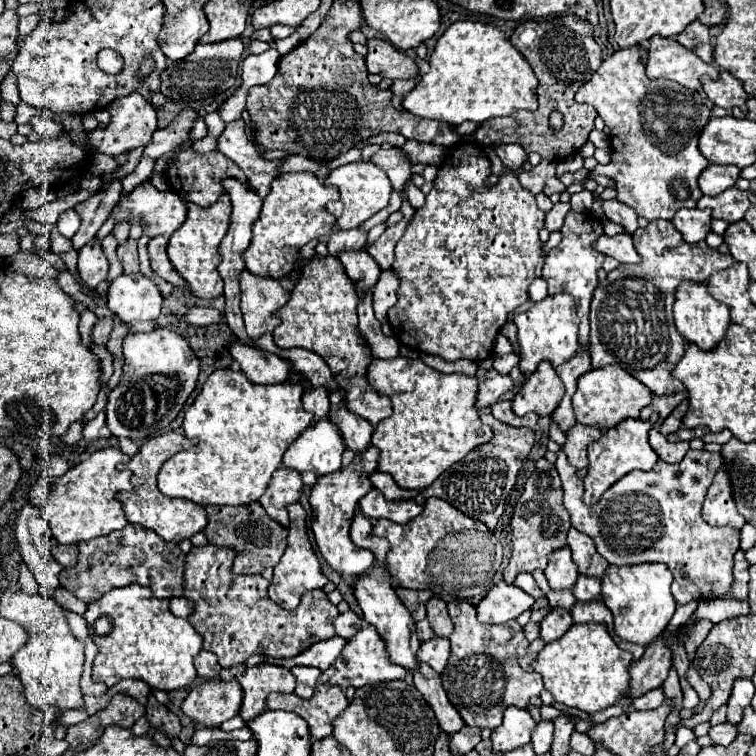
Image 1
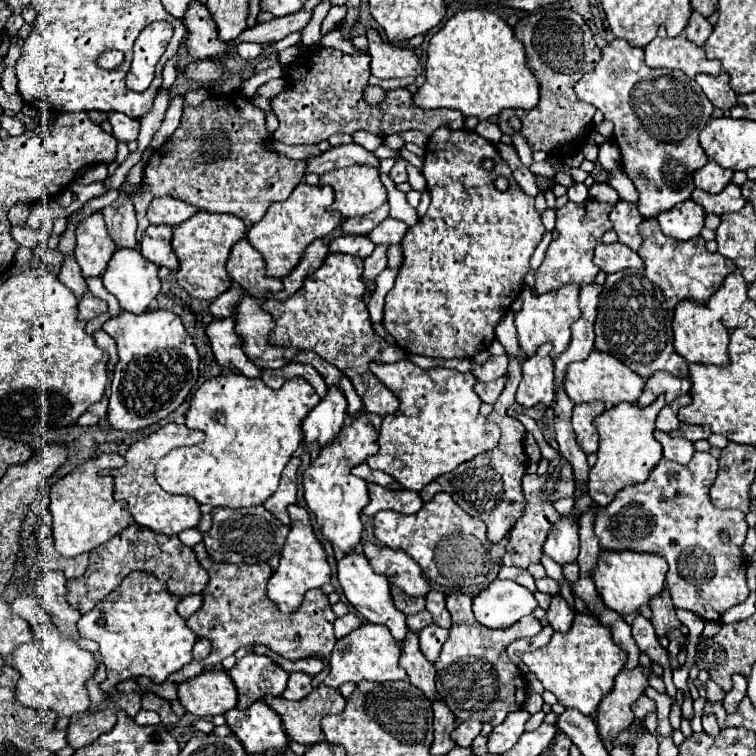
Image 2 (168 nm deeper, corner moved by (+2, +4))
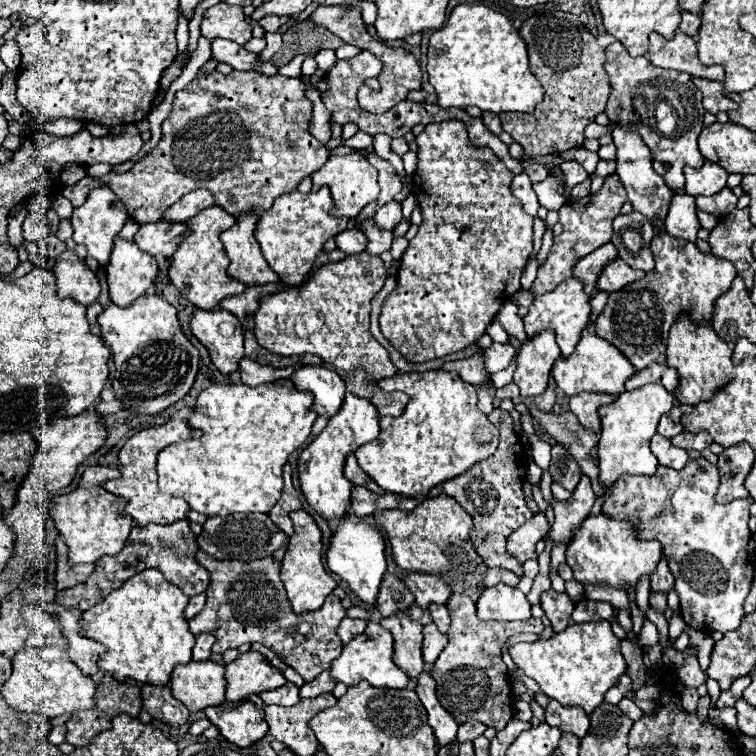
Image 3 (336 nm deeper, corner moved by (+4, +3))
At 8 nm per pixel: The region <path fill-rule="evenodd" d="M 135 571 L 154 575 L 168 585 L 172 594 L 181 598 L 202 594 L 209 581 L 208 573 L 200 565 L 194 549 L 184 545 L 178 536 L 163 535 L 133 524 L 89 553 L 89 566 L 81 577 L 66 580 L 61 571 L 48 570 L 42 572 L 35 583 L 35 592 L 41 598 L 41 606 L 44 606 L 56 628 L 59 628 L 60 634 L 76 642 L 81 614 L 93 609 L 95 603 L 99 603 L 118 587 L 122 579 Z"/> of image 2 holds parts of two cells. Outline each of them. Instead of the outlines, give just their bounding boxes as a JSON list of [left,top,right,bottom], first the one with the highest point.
[[65,524,208,614],[34,570,81,642]]

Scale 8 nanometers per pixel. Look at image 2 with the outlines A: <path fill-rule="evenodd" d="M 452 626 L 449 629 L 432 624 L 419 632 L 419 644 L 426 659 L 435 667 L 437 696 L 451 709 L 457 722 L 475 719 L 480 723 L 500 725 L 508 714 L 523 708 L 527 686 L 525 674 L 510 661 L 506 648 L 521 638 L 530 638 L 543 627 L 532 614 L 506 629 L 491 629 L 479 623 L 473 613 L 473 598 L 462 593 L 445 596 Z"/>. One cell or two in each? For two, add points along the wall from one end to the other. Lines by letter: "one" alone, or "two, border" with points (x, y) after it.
A: two, border (449, 630), (448, 636), (442, 643), (440, 652), (433, 663)

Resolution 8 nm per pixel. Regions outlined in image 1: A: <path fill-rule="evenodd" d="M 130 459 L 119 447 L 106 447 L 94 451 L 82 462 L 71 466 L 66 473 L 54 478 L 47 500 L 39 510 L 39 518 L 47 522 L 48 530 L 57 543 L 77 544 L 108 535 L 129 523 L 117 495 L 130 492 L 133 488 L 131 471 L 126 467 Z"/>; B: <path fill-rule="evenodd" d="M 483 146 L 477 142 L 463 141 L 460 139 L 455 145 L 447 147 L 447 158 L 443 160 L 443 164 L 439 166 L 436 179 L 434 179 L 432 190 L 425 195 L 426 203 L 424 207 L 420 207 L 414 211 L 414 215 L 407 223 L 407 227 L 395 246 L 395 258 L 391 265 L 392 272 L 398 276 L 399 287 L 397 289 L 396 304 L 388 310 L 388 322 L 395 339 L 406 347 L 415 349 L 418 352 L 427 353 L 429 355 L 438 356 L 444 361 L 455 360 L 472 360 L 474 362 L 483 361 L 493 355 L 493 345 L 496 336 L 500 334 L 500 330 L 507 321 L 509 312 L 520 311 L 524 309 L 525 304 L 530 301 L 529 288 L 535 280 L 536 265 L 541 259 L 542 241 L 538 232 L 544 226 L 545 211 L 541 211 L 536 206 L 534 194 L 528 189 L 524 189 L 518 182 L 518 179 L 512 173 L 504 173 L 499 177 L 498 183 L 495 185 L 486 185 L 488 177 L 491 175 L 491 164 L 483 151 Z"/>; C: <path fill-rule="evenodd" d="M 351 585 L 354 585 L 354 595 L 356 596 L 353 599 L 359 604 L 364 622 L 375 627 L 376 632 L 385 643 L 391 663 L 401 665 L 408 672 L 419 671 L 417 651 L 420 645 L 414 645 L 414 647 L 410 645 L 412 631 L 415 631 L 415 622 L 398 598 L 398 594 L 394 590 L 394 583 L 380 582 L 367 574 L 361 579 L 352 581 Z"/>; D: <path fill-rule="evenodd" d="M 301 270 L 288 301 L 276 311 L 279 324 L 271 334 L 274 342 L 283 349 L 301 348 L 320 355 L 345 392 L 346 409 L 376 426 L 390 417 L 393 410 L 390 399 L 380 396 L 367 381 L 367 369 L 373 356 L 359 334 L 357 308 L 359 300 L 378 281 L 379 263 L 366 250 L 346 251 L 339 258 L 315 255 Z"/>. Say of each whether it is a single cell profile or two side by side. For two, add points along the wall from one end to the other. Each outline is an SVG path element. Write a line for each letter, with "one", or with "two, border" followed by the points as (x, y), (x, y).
A: one
B: one
C: one
D: two, border (339, 258), (345, 273), (354, 285), (355, 293), (360, 298)

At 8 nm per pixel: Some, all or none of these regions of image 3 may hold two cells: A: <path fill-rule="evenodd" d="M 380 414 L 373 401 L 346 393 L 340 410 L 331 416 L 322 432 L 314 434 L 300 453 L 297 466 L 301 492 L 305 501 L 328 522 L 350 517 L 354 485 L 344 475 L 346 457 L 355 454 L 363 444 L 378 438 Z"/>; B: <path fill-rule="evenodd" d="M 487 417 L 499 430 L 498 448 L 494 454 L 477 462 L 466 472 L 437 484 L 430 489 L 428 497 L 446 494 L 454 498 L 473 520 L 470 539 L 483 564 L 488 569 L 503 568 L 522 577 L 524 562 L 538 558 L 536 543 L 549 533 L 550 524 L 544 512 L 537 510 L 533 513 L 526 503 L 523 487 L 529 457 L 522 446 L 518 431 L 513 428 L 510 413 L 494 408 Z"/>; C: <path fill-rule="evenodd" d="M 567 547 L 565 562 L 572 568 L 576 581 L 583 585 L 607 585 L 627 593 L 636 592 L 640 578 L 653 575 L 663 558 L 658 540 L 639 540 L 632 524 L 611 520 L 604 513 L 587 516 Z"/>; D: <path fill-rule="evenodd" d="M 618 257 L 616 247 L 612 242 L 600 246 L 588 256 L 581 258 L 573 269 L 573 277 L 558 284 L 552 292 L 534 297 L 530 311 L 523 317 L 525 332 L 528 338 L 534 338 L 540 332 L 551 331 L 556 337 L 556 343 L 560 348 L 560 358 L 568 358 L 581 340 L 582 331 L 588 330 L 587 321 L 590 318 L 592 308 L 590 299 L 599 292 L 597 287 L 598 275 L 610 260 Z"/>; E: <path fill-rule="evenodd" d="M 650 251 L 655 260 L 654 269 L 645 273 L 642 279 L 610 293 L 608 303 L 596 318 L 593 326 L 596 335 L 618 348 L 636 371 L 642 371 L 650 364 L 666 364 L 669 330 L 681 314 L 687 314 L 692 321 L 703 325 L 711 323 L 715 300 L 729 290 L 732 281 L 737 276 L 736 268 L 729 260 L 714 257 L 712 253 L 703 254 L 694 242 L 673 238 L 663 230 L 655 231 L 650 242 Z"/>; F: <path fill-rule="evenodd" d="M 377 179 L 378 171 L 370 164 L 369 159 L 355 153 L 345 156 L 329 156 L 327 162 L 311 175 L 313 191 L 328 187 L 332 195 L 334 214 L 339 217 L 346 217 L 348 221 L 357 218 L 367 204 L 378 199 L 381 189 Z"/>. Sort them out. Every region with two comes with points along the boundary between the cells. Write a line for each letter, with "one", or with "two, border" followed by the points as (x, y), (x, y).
A: one
B: two, border (533, 513), (505, 541), (506, 552), (523, 564)
C: one
D: two, border (573, 277), (582, 284), (582, 288), (590, 298)
E: one
F: one

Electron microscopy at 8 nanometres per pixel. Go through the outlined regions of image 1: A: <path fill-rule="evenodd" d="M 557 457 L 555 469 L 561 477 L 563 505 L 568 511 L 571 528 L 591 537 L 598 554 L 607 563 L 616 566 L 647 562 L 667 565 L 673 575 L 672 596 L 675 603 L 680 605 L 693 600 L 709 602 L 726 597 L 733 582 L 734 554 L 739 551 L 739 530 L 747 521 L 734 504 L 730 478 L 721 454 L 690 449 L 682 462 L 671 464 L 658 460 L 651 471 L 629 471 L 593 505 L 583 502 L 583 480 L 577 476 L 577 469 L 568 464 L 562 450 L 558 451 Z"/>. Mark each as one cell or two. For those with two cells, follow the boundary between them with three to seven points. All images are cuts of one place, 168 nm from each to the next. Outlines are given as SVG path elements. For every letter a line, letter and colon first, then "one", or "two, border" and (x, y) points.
A: two, border (723, 466), (709, 484), (700, 513), (711, 526), (729, 526), (738, 530)

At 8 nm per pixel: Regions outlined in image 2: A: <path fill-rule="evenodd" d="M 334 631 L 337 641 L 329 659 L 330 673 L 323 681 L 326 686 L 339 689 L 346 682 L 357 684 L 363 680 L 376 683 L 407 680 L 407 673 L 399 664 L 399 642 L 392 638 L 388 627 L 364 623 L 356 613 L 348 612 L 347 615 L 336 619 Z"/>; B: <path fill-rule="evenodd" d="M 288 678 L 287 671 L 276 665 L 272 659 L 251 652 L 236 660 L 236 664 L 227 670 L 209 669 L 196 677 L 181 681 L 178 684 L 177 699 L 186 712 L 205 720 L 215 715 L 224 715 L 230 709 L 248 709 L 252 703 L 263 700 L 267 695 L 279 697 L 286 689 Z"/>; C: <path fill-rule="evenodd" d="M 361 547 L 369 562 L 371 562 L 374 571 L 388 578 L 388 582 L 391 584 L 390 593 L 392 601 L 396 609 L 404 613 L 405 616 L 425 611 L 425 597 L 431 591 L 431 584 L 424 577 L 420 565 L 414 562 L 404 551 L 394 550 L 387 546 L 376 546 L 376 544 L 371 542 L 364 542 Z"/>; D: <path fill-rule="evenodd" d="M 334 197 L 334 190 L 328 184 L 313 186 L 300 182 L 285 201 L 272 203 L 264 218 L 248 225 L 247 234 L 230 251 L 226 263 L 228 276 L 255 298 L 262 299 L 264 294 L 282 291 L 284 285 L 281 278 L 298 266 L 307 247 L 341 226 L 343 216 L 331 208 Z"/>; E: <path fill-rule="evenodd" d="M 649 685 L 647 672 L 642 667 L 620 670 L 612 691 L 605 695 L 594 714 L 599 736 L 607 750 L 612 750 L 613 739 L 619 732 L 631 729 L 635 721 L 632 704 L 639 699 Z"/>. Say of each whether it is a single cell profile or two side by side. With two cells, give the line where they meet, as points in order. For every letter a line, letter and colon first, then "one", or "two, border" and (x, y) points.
A: two, border (364, 623), (341, 638), (336, 639)
B: two, border (226, 670), (225, 672), (231, 678), (237, 694), (236, 707)
C: two, border (391, 586), (395, 585), (410, 595), (424, 597)
D: two, border (246, 235), (247, 240), (262, 255), (265, 273), (280, 278)
E: one

